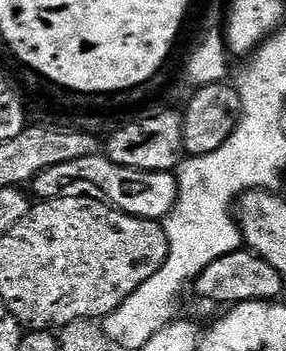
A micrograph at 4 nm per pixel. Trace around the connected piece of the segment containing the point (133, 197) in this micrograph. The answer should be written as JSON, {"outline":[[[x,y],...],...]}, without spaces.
{"outline":[[[96,155],[77,159],[69,163],[61,163],[52,169],[41,171],[33,181],[34,196],[39,199],[50,199],[60,196],[63,181],[84,181],[95,189],[100,189],[102,196],[115,208],[123,213],[131,213],[141,219],[162,222],[171,213],[171,209],[178,201],[178,183],[174,172],[141,171],[121,167],[113,163],[105,155]]]}

